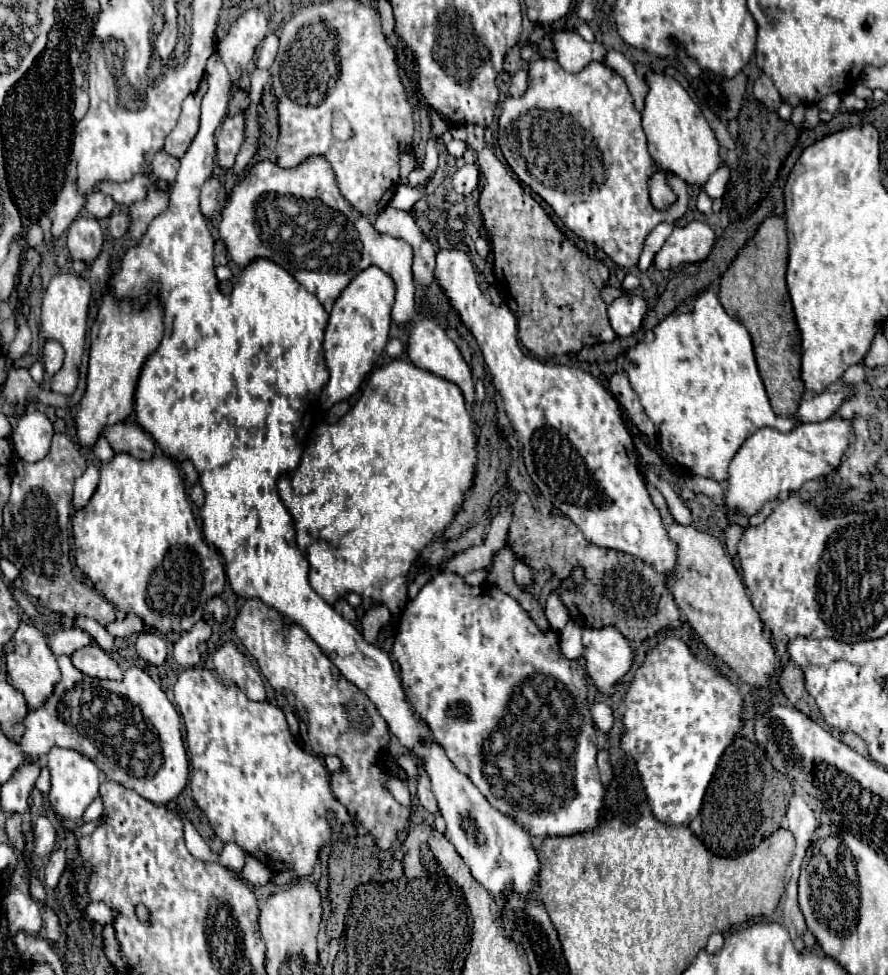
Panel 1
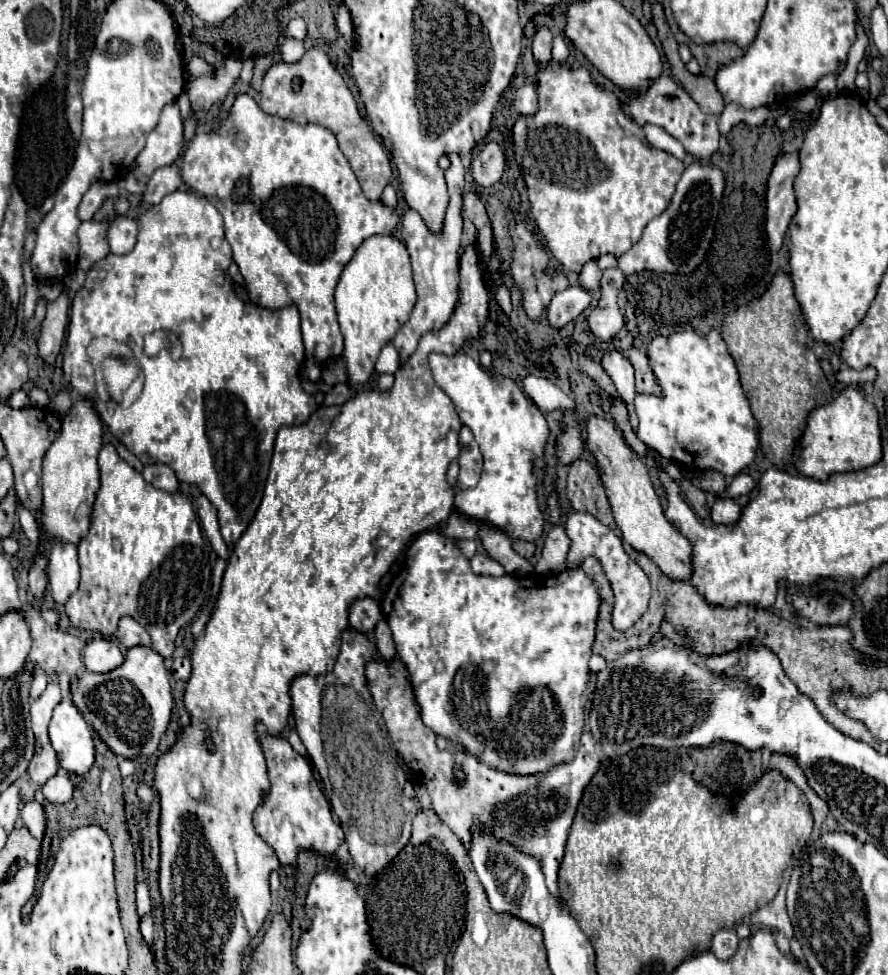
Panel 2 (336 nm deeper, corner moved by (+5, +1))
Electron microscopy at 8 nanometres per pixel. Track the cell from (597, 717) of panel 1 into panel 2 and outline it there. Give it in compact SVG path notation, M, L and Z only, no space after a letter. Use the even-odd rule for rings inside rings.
M390 660L380 666L380 662L372 662L368 666L368 688L376 702L376 708L382 712L388 734L394 742L396 752L404 758L408 766L418 766L418 772L428 788L432 810L438 818L464 842L470 842L470 828L480 826L488 832L494 832L498 838L512 842L526 854L532 854L546 876L548 890L558 896L558 868L564 856L564 846L568 838L568 830L572 826L578 802L582 798L584 788L596 774L606 755L597 740L590 732L584 732L580 744L576 748L576 756L572 762L560 764L548 774L536 776L510 776L500 770L492 770L466 754L464 750L436 748L436 734L426 728L420 720L418 706L414 702L414 692L410 688L408 672L400 660ZM454 766L462 766L466 772L464 786L456 786L452 780Z

